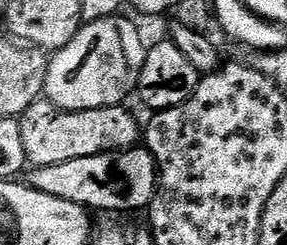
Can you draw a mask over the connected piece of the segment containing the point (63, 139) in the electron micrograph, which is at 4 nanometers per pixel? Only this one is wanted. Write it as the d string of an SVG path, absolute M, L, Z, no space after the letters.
M48 101L33 103L19 116L26 164L33 167L63 165L63 161L75 161L79 157L91 157L104 151L125 151L129 147L138 146L143 135L143 127L140 122L137 124L136 117L127 108L128 106L118 105L86 111L59 111L54 103Z

